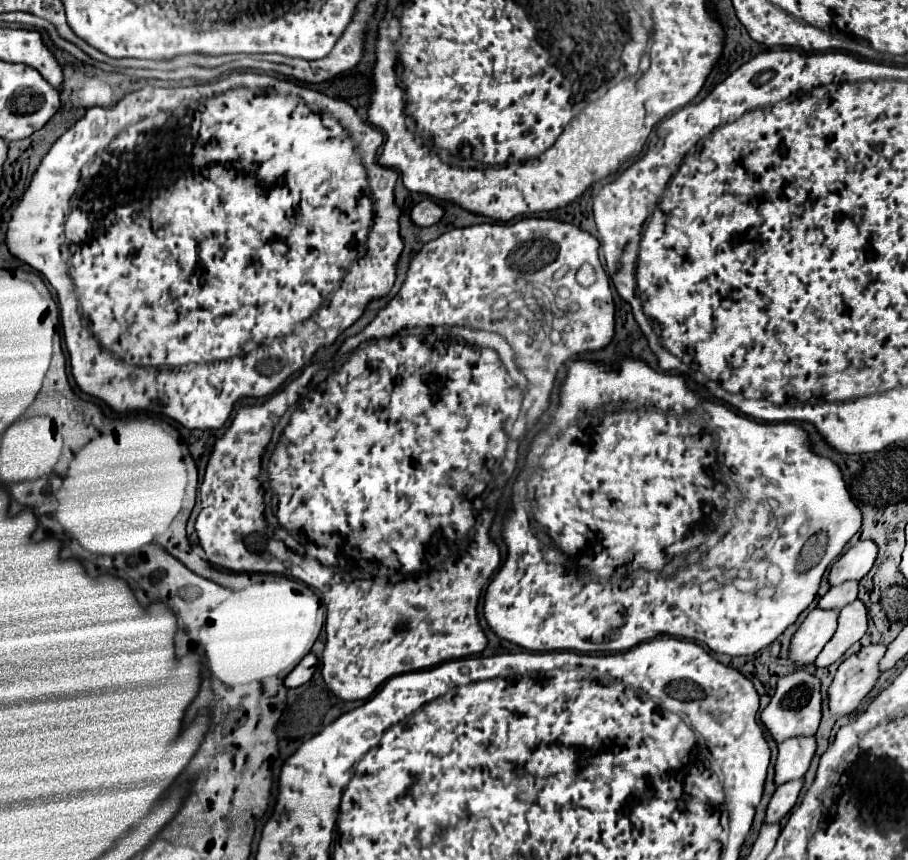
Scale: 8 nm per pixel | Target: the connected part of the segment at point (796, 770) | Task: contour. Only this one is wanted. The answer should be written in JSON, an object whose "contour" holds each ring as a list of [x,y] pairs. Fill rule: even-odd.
{"contour":[[[791,738],[779,744],[775,760],[775,786],[803,778],[815,754],[815,738]]]}

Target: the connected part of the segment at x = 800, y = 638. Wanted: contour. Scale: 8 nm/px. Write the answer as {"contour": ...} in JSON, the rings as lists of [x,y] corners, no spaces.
{"contour":[[[819,608],[811,610],[791,638],[789,662],[793,662],[799,668],[815,662],[817,654],[833,638],[835,630],[837,630],[837,612]]]}

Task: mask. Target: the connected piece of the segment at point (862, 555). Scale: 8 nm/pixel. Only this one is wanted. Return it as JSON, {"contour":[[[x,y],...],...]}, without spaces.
{"contour":[[[869,540],[857,542],[831,566],[829,584],[839,586],[847,580],[861,580],[873,566],[875,558],[877,558],[875,542],[869,542]]]}

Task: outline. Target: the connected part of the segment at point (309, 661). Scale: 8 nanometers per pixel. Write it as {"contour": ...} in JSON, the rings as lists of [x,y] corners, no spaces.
{"contour":[[[307,654],[285,678],[285,688],[297,688],[301,684],[305,684],[313,672],[317,668],[317,656],[315,654]]]}

